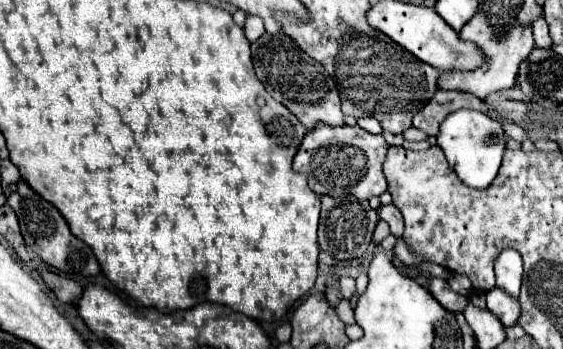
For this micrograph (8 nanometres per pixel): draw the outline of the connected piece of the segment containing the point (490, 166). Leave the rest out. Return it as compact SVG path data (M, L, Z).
M458 109L440 123L440 133L436 139L450 167L456 171L462 183L466 183L472 189L486 189L492 185L492 181L500 171L502 155L506 151L506 141L508 141L498 121L474 109Z

